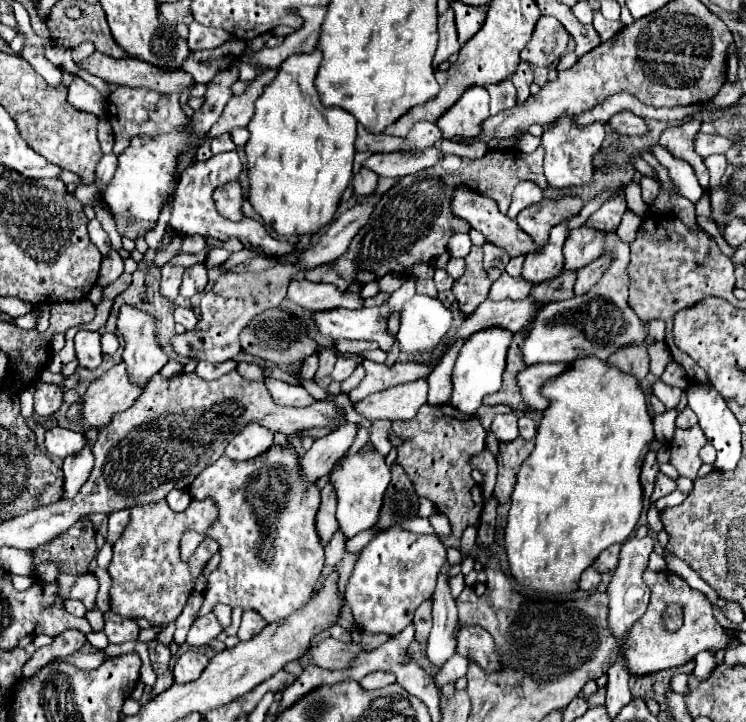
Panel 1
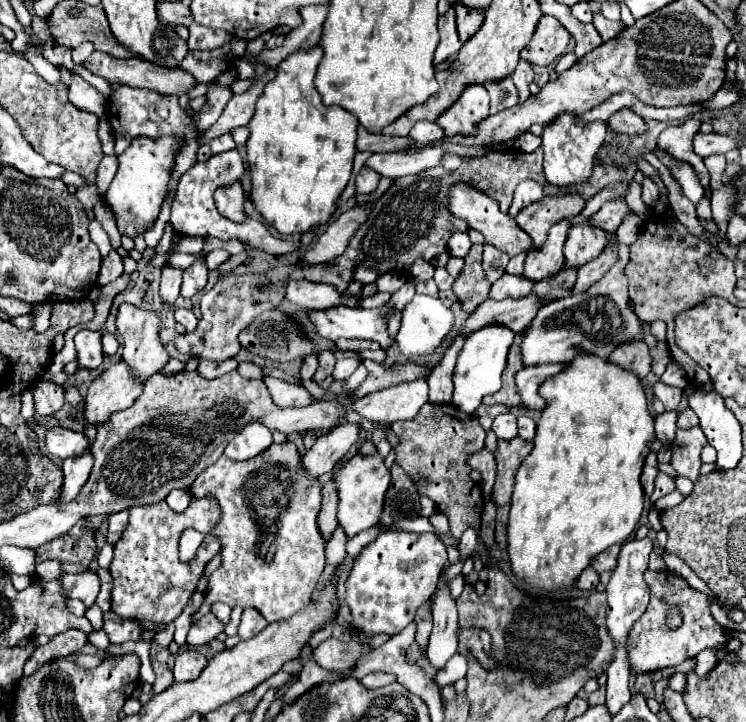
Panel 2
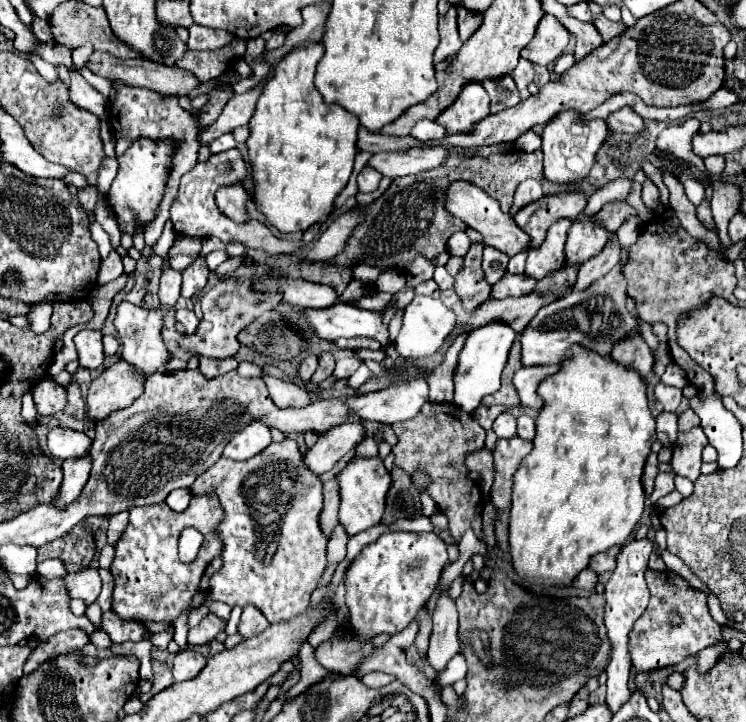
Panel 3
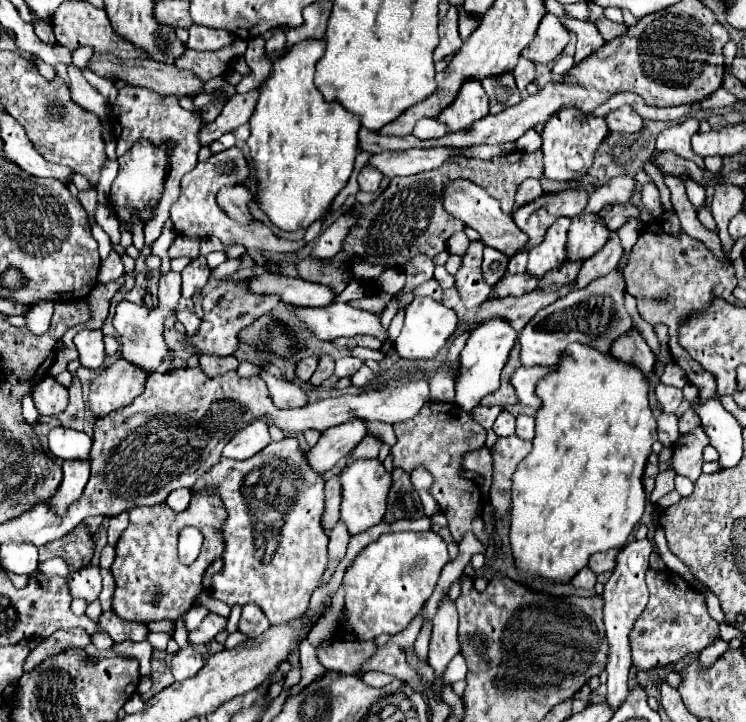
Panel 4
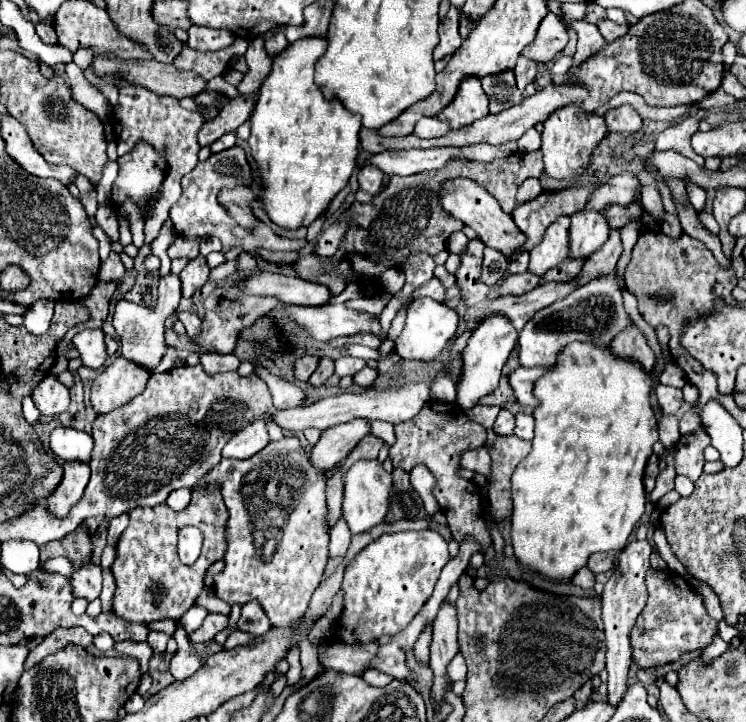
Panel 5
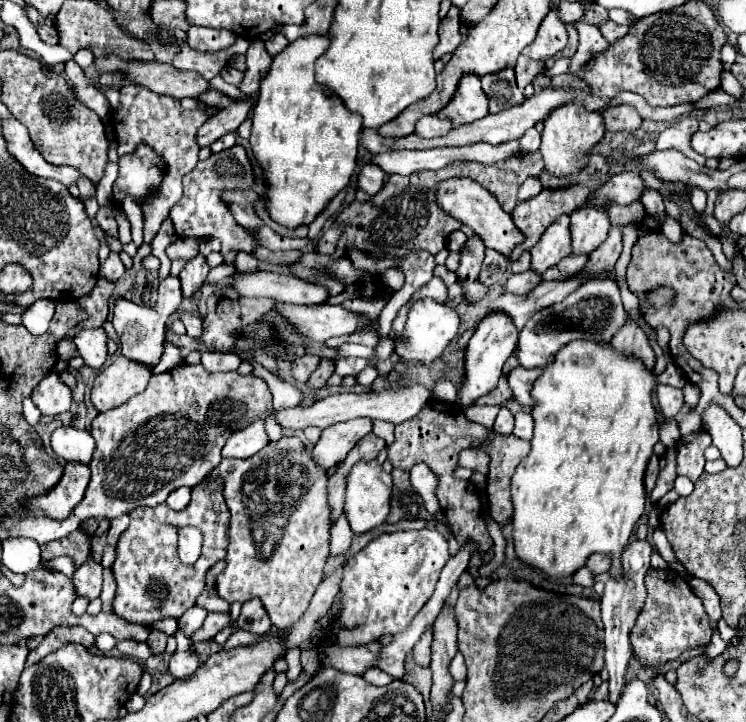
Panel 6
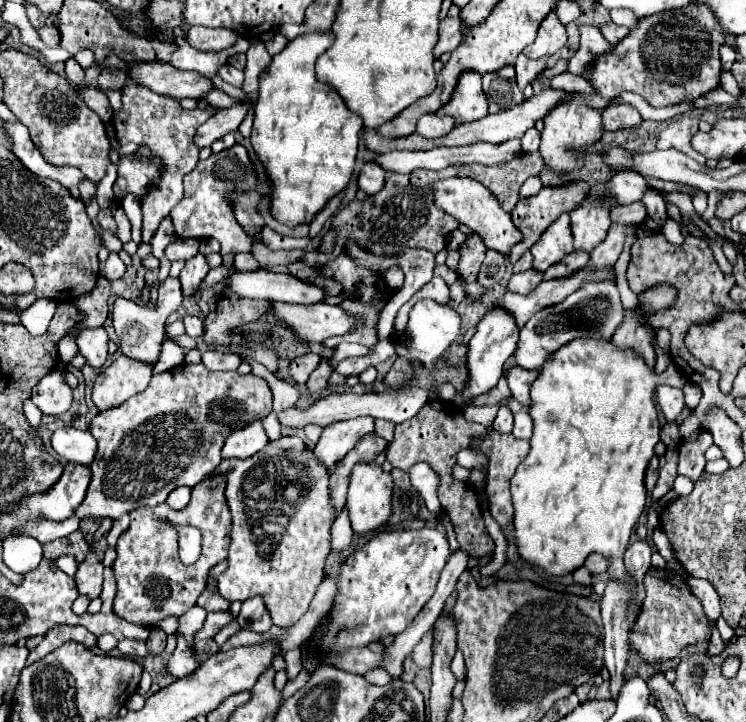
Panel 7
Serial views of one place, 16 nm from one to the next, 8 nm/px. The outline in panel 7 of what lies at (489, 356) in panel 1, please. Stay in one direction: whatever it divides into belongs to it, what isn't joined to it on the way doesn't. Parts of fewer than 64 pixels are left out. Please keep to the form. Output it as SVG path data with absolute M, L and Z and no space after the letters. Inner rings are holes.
M488 310L486 316L480 320L472 340L468 342L468 356L466 356L466 368L468 368L468 382L462 390L464 406L468 406L476 396L486 394L498 384L498 378L502 376L504 362L512 356L518 344L518 328L514 324L514 318L504 310Z

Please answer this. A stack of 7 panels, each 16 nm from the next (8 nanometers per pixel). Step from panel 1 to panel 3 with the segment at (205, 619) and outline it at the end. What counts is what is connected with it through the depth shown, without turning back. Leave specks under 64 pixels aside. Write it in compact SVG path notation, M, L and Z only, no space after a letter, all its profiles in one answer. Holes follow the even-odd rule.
M206 614L198 626L190 628L188 632L188 644L198 646L198 644L208 644L212 642L220 632L224 632L224 622L216 614Z

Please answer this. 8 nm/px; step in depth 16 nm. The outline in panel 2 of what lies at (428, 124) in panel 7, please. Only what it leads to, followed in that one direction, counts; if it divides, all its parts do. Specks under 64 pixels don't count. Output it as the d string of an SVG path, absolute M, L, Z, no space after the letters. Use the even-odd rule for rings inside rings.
M420 120L412 126L408 138L412 140L412 146L422 150L422 148L428 148L432 146L434 142L442 140L442 132L440 132L440 126L436 122L428 122L428 120Z

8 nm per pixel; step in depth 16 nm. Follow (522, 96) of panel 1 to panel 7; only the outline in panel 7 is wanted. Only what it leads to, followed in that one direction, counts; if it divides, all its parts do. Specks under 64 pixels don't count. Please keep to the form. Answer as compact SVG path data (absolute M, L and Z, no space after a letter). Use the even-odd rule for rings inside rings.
M520 54L520 56L518 56L518 62L516 62L516 66L514 66L514 70L516 70L516 80L518 80L518 84L520 84L520 90L524 90L526 84L530 84L530 82L538 76L538 72L542 72L544 68L546 68L546 60L544 60L544 58L540 58L540 60L530 60L530 58L526 58L524 54Z

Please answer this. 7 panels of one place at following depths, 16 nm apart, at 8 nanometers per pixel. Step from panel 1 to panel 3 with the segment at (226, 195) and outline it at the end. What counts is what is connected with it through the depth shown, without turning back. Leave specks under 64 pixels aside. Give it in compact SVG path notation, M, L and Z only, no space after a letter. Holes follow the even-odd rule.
M232 184L230 188L224 186L216 192L216 202L218 202L220 212L224 212L234 222L246 222L248 220L248 212L244 208L244 204L248 200L250 200L250 192L246 192L242 188L242 184Z

